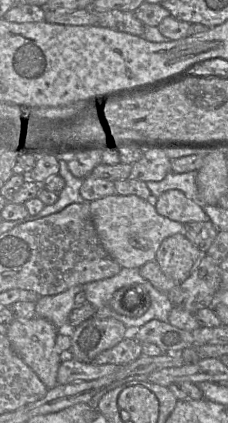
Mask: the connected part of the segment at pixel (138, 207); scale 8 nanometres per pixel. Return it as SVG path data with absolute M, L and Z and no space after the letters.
M110 195L89 203L92 222L99 241L109 256L121 268L139 269L145 263L155 260L162 241L182 233L184 224L159 215L153 200L144 200L135 195Z

